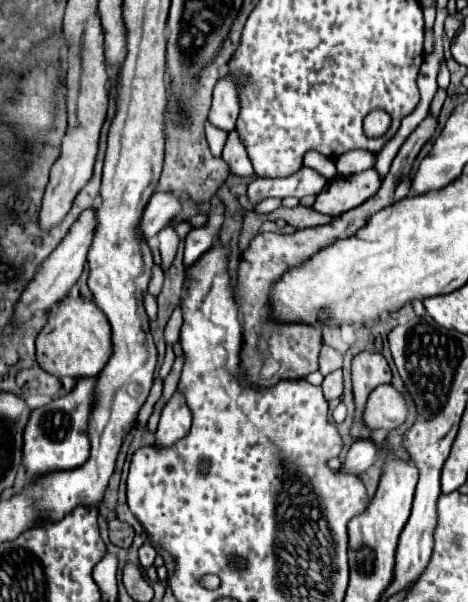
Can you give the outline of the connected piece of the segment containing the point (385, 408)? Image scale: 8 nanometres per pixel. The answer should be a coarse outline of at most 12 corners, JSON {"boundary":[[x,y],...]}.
{"boundary":[[378,386],[366,400],[368,430],[390,432],[406,418],[402,394]]}

